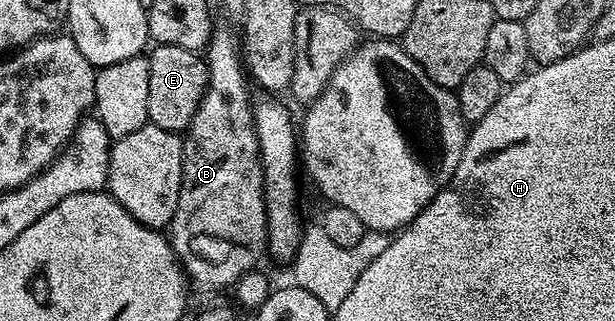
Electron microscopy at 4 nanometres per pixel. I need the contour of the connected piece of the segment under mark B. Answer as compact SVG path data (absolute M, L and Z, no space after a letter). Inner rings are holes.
M221 26L214 30L209 38L209 46L203 52L206 69L209 71L209 83L181 144L183 177L179 203L169 226L169 240L186 278L194 288L232 288L244 275L248 275L258 266L261 255L263 259L267 251L263 169L242 51L238 32L236 35L231 28Z

